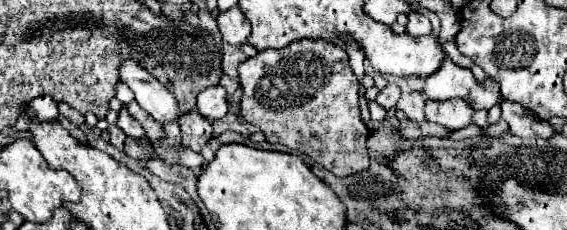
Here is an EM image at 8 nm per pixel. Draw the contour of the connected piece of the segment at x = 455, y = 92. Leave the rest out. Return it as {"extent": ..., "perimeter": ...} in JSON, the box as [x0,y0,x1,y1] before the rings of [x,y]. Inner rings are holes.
{"extent":[420,56,500,110],"perimeter":[[[444,56],[440,68],[424,78],[424,86],[420,94],[426,100],[452,100],[462,98],[474,104],[474,110],[490,110],[498,104],[500,90],[492,78],[486,82],[478,82],[470,68],[456,66],[448,56]]]}

